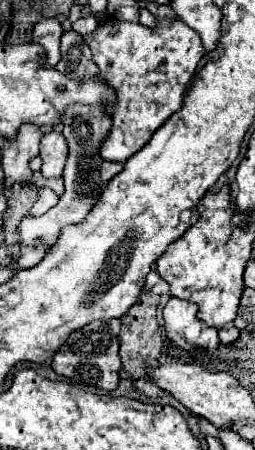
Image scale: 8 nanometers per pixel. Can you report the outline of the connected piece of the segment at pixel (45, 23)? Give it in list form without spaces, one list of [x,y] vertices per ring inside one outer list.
[[[43,18],[33,28],[33,42],[39,42],[47,50],[47,66],[55,66],[59,62],[59,38],[63,34],[61,22],[53,18]]]

